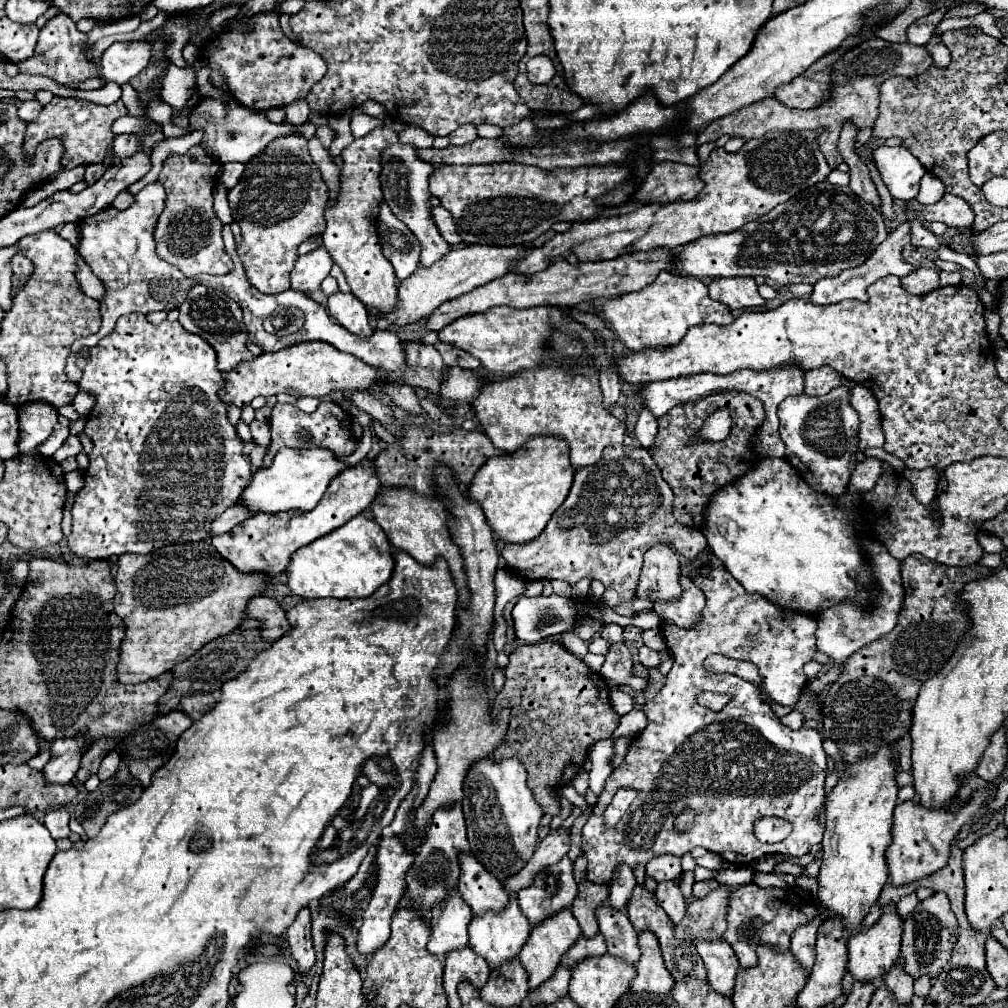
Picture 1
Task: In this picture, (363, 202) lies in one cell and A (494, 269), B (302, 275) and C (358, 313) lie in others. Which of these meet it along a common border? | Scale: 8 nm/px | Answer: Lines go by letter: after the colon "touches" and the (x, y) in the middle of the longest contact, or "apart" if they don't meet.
A: touches (393, 306)
B: touches (329, 253)
C: touches (361, 301)

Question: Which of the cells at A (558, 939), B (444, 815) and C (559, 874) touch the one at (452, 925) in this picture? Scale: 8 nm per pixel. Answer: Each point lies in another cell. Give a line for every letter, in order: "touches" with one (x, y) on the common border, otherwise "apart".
A: apart
B: touches (444, 899)
C: apart

